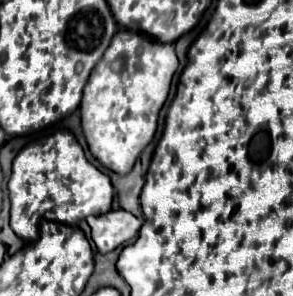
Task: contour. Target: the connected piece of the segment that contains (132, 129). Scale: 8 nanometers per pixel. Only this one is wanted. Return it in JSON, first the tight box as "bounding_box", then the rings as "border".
{"bounding_box":[80,28,178,174],"border":[[[120,28],[114,34],[110,48],[104,52],[102,60],[96,64],[96,68],[90,74],[90,80],[84,88],[84,96],[80,104],[82,130],[86,136],[88,148],[102,166],[106,166],[116,174],[128,174],[132,170],[140,152],[150,144],[150,140],[156,134],[158,112],[168,98],[170,82],[176,68],[178,68],[178,58],[174,54],[174,44],[160,44],[144,34],[136,34],[126,28]]]}

